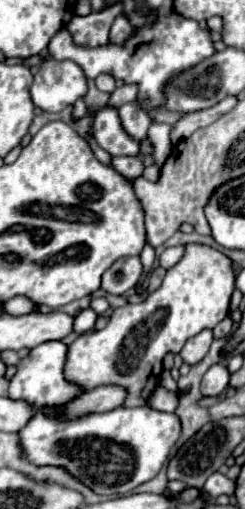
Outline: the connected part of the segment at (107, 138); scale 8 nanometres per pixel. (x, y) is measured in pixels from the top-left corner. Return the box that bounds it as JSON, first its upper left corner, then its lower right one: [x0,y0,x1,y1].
[92,107,140,157]

